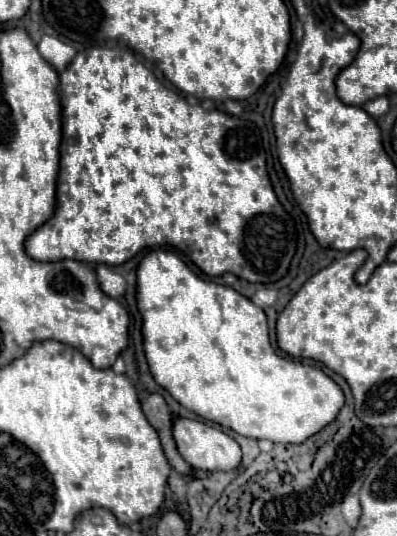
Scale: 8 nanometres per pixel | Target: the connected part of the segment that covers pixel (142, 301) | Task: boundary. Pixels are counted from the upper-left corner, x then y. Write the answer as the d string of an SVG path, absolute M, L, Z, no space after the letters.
M156 249L152 253L148 253L140 267L138 267L138 309L142 313L144 325L142 325L142 333L144 333L144 351L146 351L146 359L148 359L148 367L150 373L154 375L156 383L162 385L182 407L194 411L196 415L214 421L222 427L228 427L244 437L252 437L252 439L268 439L274 443L286 443L286 445L298 445L304 443L310 435L318 433L322 427L326 427L328 423L332 423L338 415L338 411L344 405L344 393L342 389L334 383L334 379L330 379L324 371L310 367L310 365L302 365L298 361L288 361L284 357L280 357L274 347L270 345L270 331L268 331L268 321L266 321L266 313L254 305L250 299L246 299L244 295L240 295L238 291L218 285L214 281L206 281L200 275L196 275L176 253L172 251L164 251L164 249Z

